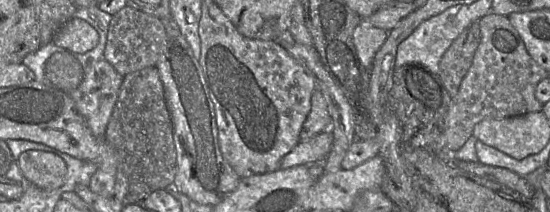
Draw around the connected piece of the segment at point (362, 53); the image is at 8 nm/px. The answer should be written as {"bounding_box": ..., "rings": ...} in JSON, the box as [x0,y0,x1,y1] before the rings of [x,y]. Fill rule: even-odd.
{"bounding_box":[353,19,389,71],"rings":[[[361,19],[353,31],[353,43],[361,64],[370,71],[374,58],[388,37],[389,31]]]}

